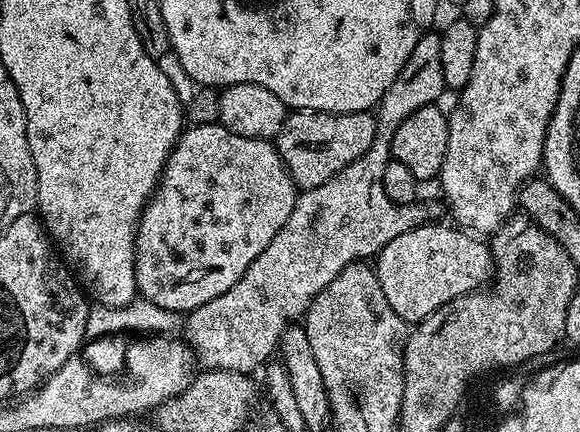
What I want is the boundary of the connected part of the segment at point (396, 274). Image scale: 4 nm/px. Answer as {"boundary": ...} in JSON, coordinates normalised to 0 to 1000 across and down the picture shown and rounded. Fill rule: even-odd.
{"boundary":[[[745,516],[712,525],[703,539],[690,539],[690,549],[676,549],[676,558],[669,558],[648,593],[655,669],[662,669],[662,688],[669,688],[669,706],[683,715],[683,725],[702,752],[721,750],[728,738],[738,736],[748,718],[759,715],[783,690],[843,657],[852,634],[847,579],[829,551],[819,549],[809,532],[791,530],[783,521],[760,525],[755,516]]]}

